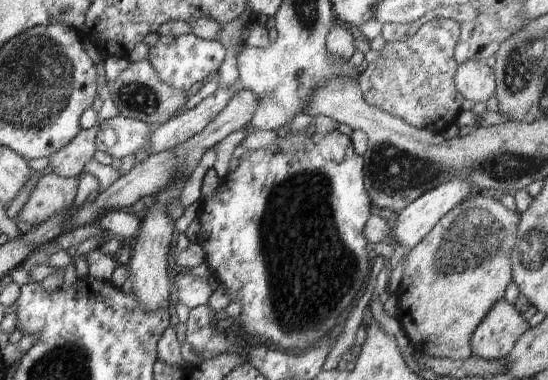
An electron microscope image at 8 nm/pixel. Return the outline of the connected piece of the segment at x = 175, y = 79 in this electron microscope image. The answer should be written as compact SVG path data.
M186 32L179 36L159 36L157 43L149 46L147 61L163 84L187 91L197 82L203 82L212 72L219 70L225 54L227 52L219 41L202 39Z

